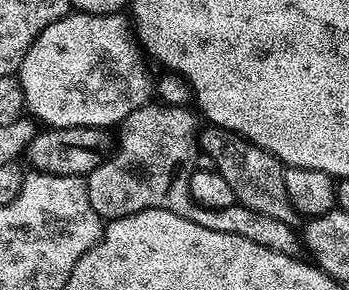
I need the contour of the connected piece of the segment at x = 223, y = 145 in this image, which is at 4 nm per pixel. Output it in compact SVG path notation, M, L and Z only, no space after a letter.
M204 125L198 131L199 154L210 157L214 161L216 171L226 177L230 189L234 189L239 206L250 209L254 213L263 213L266 217L274 217L274 221L286 221L286 225L299 228L302 216L290 205L290 197L286 193L285 164L275 159L268 151L256 147L233 131L224 131L220 127Z

